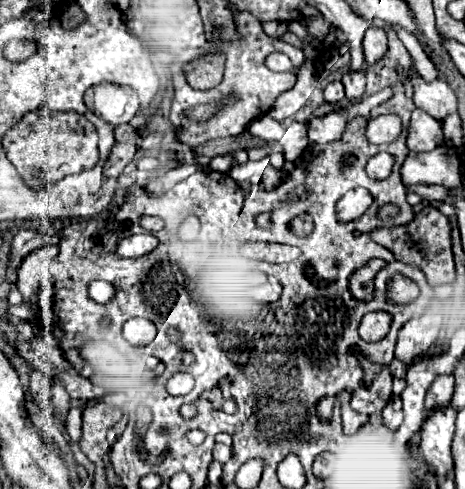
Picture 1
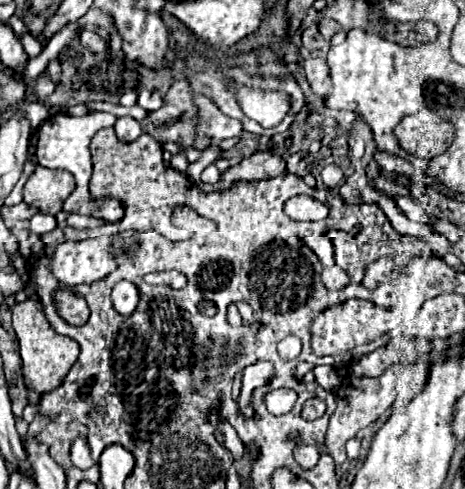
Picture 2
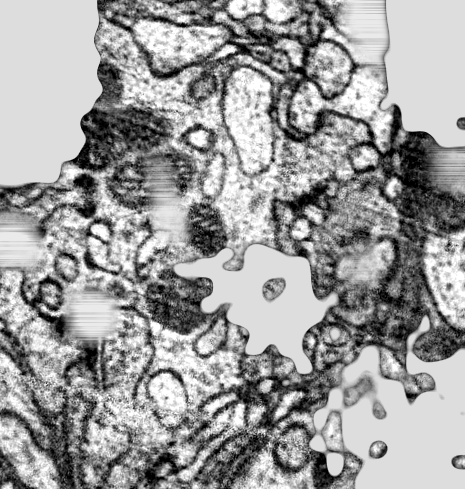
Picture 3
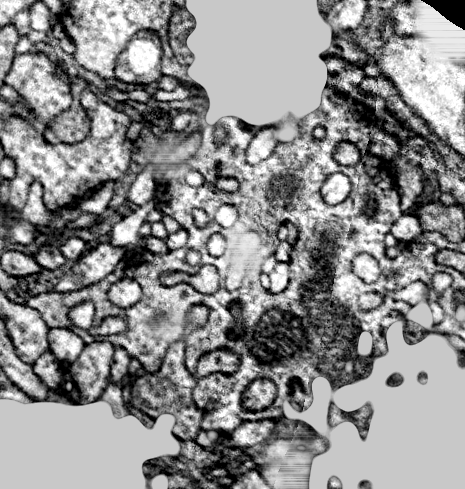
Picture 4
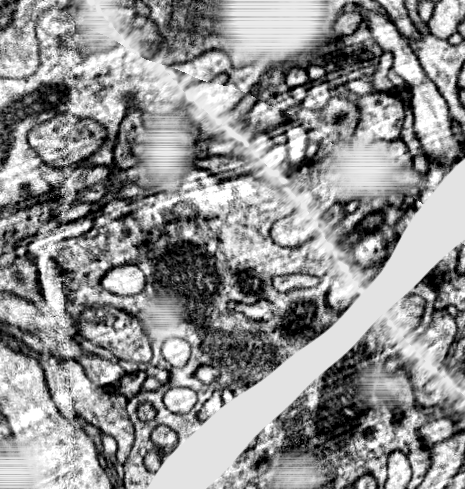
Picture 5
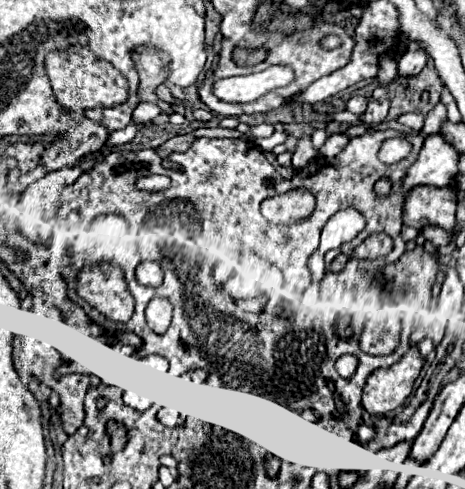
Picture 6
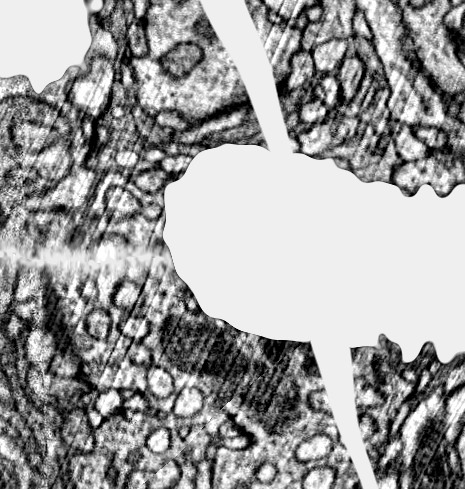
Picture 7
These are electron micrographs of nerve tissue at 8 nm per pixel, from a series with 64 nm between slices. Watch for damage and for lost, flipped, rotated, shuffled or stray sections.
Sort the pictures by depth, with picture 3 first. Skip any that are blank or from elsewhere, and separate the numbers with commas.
3, 2, 5, 6, 1, 4, 7

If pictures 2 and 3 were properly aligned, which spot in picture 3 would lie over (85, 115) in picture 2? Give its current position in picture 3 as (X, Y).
(394, 122)

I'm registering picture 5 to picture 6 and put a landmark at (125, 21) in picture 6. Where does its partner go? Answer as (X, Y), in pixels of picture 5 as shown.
(100, 65)

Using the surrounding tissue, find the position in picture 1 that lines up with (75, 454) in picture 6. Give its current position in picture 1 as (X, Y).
(130, 457)

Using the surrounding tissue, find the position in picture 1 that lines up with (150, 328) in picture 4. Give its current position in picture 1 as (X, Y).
(368, 198)

